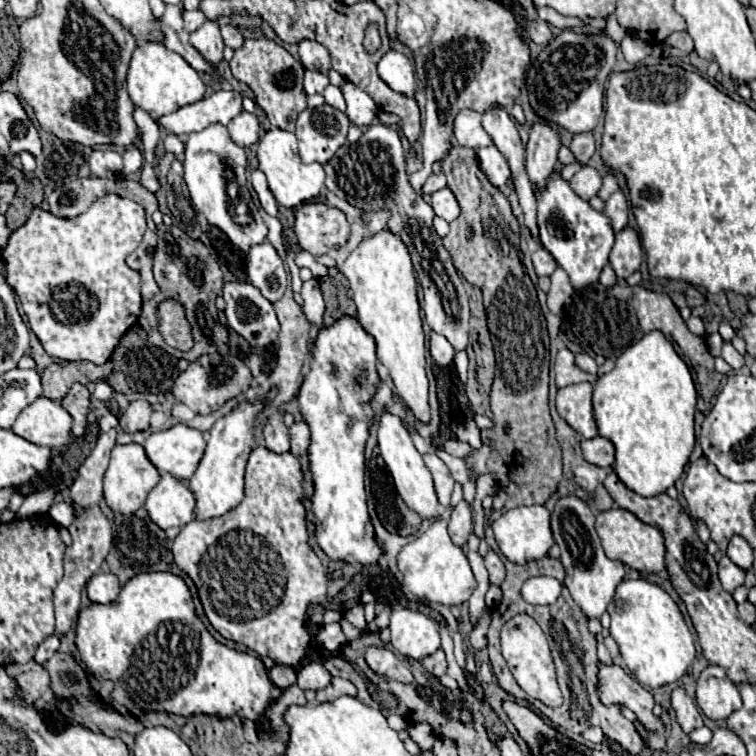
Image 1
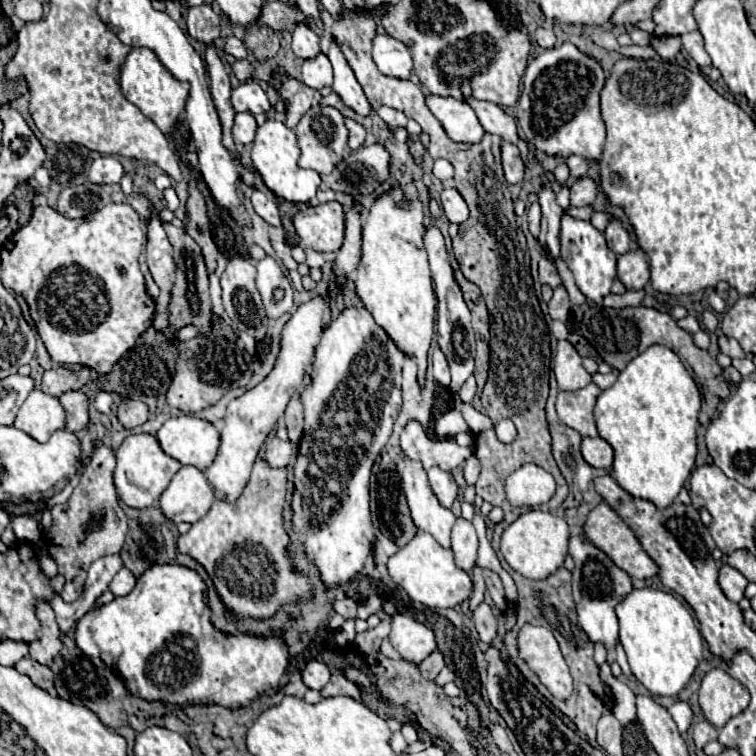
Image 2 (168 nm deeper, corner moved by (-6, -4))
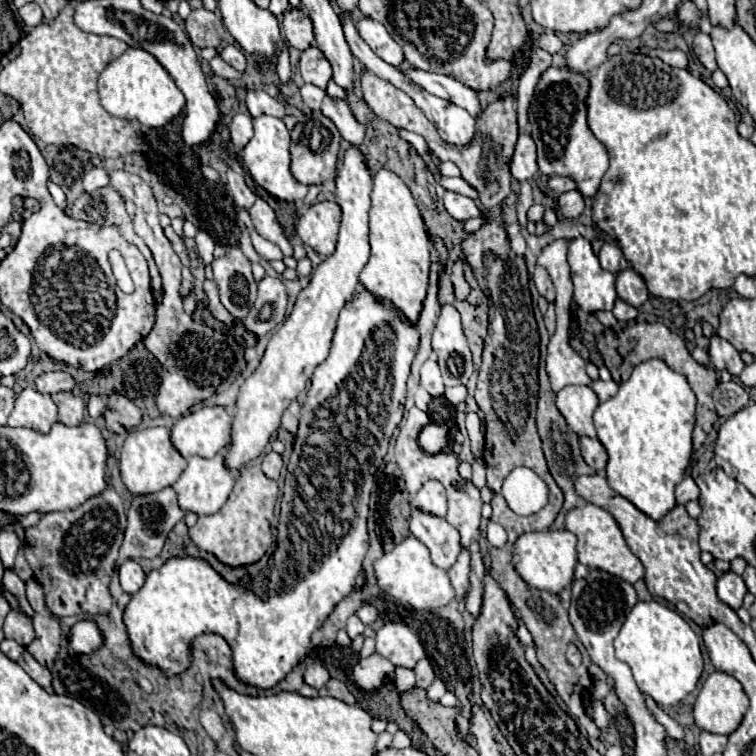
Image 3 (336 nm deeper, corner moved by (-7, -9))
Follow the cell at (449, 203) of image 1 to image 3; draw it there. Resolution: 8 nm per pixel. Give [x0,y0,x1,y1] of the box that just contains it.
[445,192,481,220]

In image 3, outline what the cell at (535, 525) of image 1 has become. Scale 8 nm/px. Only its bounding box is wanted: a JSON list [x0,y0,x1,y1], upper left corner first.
[515,530,577,594]

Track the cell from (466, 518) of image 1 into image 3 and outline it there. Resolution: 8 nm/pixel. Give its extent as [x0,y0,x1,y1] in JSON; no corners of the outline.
[449,548,469,600]

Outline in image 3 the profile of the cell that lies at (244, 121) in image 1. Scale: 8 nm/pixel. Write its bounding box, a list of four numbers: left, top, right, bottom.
[229,114,253,152]

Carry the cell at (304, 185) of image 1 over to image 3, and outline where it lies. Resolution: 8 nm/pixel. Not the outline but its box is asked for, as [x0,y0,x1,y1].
[241,116,307,202]

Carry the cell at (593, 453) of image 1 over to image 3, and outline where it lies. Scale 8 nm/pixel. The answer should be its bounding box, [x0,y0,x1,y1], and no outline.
[579,436,607,472]

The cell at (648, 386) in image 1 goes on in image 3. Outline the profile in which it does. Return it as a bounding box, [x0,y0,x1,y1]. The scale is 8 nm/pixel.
[593,360,695,520]

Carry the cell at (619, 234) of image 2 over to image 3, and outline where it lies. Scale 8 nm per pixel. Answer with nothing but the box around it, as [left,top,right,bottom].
[599,242,629,274]

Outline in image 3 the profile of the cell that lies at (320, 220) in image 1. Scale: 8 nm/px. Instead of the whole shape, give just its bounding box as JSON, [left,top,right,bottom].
[297,202,341,256]

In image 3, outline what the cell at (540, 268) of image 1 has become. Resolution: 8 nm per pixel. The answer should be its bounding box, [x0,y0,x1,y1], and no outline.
[533,266,555,302]

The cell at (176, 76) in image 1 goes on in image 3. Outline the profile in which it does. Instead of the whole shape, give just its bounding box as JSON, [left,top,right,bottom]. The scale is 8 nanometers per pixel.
[99,48,185,128]

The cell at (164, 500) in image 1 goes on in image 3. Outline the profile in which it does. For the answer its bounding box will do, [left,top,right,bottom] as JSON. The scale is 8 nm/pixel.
[173,446,235,516]

